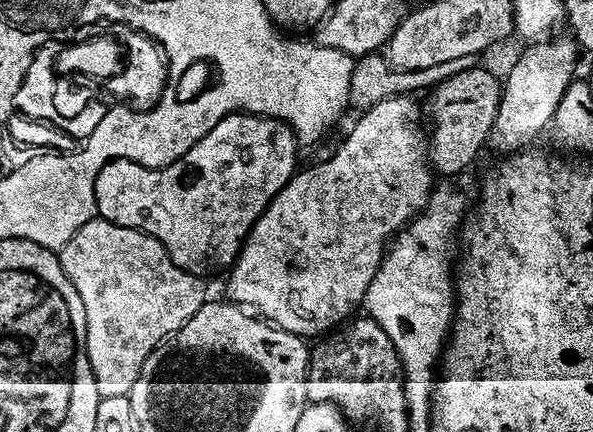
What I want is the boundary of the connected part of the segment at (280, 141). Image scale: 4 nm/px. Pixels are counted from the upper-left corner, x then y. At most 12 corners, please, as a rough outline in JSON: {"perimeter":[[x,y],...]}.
{"perimeter":[[226,115],[166,167],[108,161],[94,209],[188,273],[238,260],[294,176],[282,119]]}

